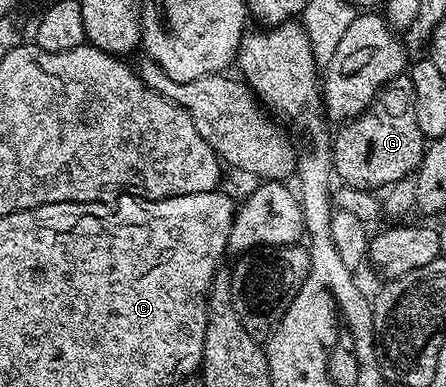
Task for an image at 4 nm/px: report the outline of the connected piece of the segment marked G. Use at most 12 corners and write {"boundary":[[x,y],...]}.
{"boundary":[[407,76],[331,138],[334,175],[380,191],[412,175],[427,140]]}

